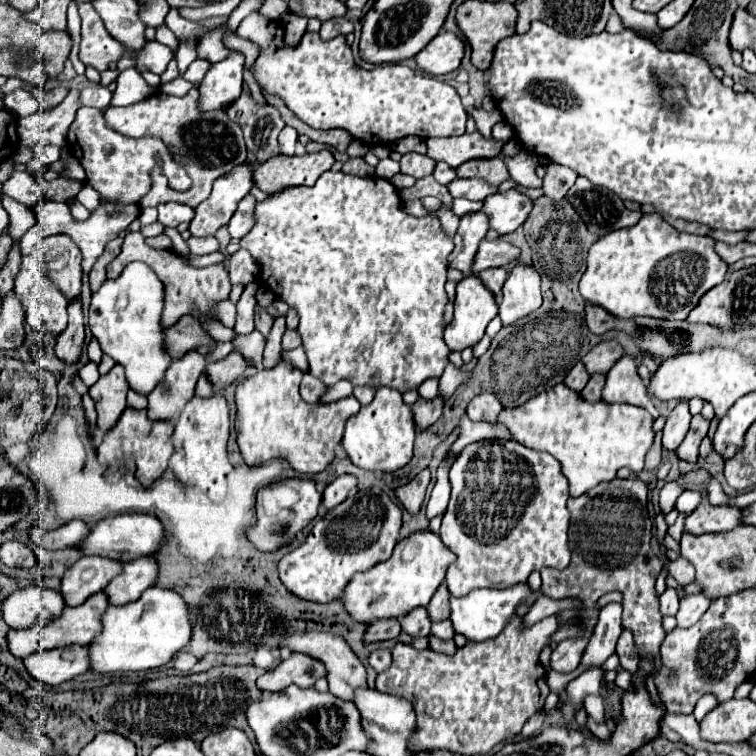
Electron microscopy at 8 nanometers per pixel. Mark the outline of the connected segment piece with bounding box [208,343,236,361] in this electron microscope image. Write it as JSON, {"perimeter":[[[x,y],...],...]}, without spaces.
{"perimeter":[[[216,343],[216,349],[210,353],[208,361],[216,361],[216,359],[222,359],[226,357],[230,351],[236,351],[236,347],[232,343]]]}

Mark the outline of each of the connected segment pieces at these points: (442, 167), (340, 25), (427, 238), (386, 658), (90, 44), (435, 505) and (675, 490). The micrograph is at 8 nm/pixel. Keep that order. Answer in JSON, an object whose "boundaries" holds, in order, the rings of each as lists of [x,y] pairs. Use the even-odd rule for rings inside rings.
{"boundaries":[[[[436,163],[436,167],[434,167],[434,173],[432,173],[434,177],[436,177],[436,181],[438,183],[442,183],[442,185],[448,185],[450,181],[454,181],[456,179],[456,171],[454,169],[450,169],[450,165],[446,165],[446,163]]],[[[336,17],[336,19],[330,19],[330,21],[324,21],[322,23],[322,29],[320,29],[320,37],[322,41],[330,41],[338,35],[348,35],[352,33],[352,23],[346,19],[346,17]]],[[[326,171],[314,187],[290,187],[282,193],[268,195],[266,201],[256,203],[256,223],[252,231],[240,241],[242,249],[248,249],[252,257],[256,259],[260,267],[260,281],[266,283],[278,299],[286,301],[298,315],[300,325],[298,333],[302,337],[302,347],[308,355],[308,365],[312,367],[312,375],[318,377],[326,387],[332,387],[334,383],[346,379],[354,387],[356,385],[370,385],[374,389],[378,387],[392,387],[400,393],[416,391],[426,379],[440,379],[444,373],[444,367],[448,363],[450,349],[446,347],[442,333],[444,333],[444,305],[448,303],[444,283],[446,283],[446,269],[448,269],[448,255],[454,249],[454,241],[444,233],[440,227],[440,221],[434,215],[426,217],[410,217],[400,209],[400,195],[394,189],[394,185],[386,179],[378,179],[374,175],[370,177],[358,177],[358,175],[346,175],[342,171]]],[[[376,649],[376,651],[370,653],[368,663],[370,663],[370,667],[372,667],[376,673],[382,673],[382,671],[386,671],[386,669],[390,667],[392,655],[390,655],[388,649]]],[[[80,3],[78,13],[82,19],[82,29],[80,29],[82,41],[80,41],[78,59],[84,65],[94,67],[96,71],[104,71],[108,69],[110,61],[118,61],[124,49],[122,45],[118,45],[116,39],[110,37],[102,19],[94,11],[92,3]]],[[[450,457],[442,461],[442,465],[438,467],[438,481],[432,489],[430,501],[426,505],[426,519],[434,519],[436,515],[442,515],[448,507],[448,499],[450,499],[450,481],[448,481],[448,469],[450,469]]],[[[668,481],[668,483],[660,489],[660,501],[658,501],[660,511],[662,511],[662,513],[670,513],[670,511],[674,509],[676,499],[680,497],[682,491],[684,491],[684,489],[682,489],[676,481]]]]}

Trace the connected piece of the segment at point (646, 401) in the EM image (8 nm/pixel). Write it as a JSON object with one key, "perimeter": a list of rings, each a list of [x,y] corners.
{"perimeter":[[[628,355],[622,357],[622,361],[618,361],[610,373],[606,375],[606,385],[602,391],[602,399],[606,403],[630,403],[630,405],[638,405],[648,409],[648,413],[658,419],[660,413],[658,409],[652,405],[650,395],[646,391],[644,381],[638,375],[636,369],[636,361],[630,359]]]}

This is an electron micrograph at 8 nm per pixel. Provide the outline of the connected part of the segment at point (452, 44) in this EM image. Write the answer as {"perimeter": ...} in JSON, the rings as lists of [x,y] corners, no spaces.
{"perimeter":[[[442,31],[430,41],[418,55],[416,63],[422,71],[430,75],[444,75],[456,71],[464,57],[464,41],[456,33]]]}

